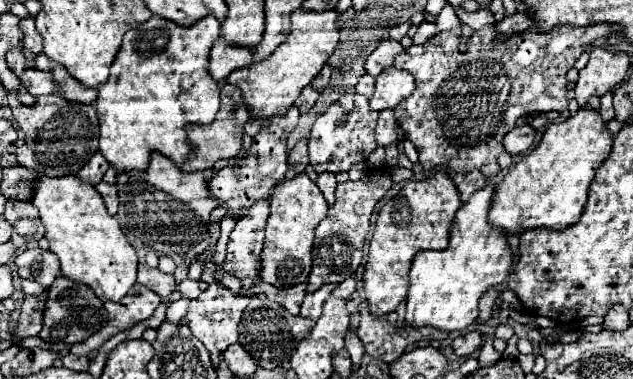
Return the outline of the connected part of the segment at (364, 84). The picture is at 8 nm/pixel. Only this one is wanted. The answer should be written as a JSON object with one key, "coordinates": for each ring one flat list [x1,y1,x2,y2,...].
{"coordinates":[[365,74,365,76,359,78,359,84,357,84,355,92,357,92,357,94,363,94,363,96,367,96,367,98,371,98,373,88,375,88,375,78,369,76,369,74]]}

